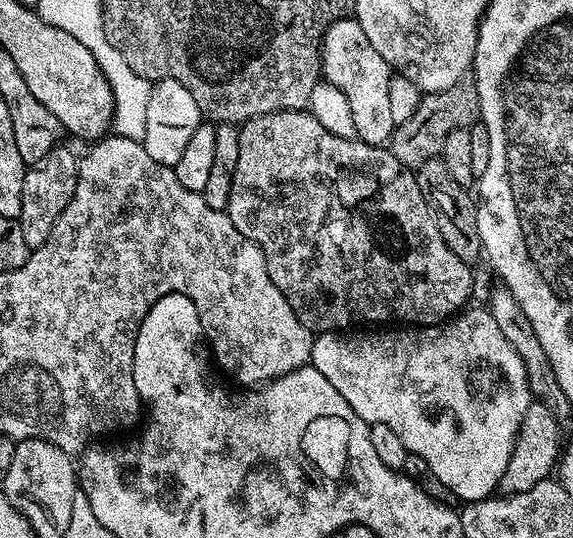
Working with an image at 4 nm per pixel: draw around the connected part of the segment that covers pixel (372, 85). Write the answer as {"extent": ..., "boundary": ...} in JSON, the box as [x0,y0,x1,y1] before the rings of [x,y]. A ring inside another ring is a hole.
{"extent":[321,20,397,145],"boundary":[[[338,20],[325,30],[321,45],[322,79],[337,86],[337,90],[349,98],[356,137],[367,144],[386,145],[397,127],[389,110],[389,82],[392,75],[393,70],[369,43],[369,37],[365,35],[365,30],[361,30],[358,20]]]}

